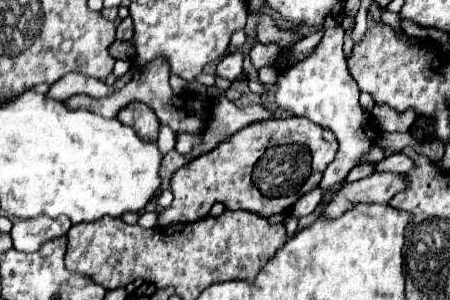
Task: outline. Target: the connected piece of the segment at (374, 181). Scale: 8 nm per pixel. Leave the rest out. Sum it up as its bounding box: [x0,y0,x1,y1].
[320,172,406,218]

